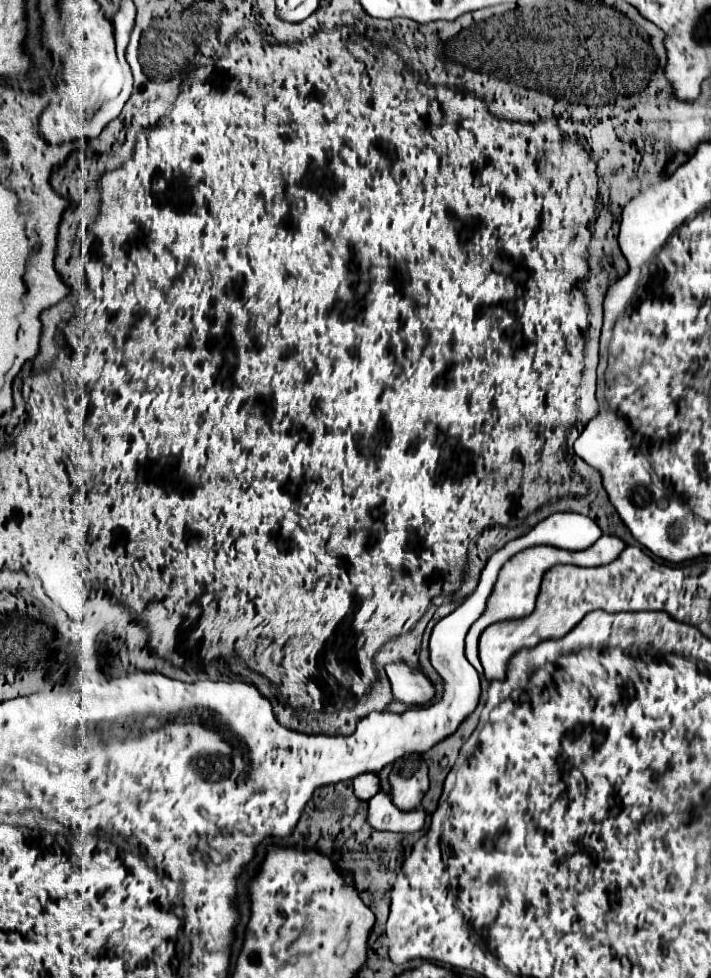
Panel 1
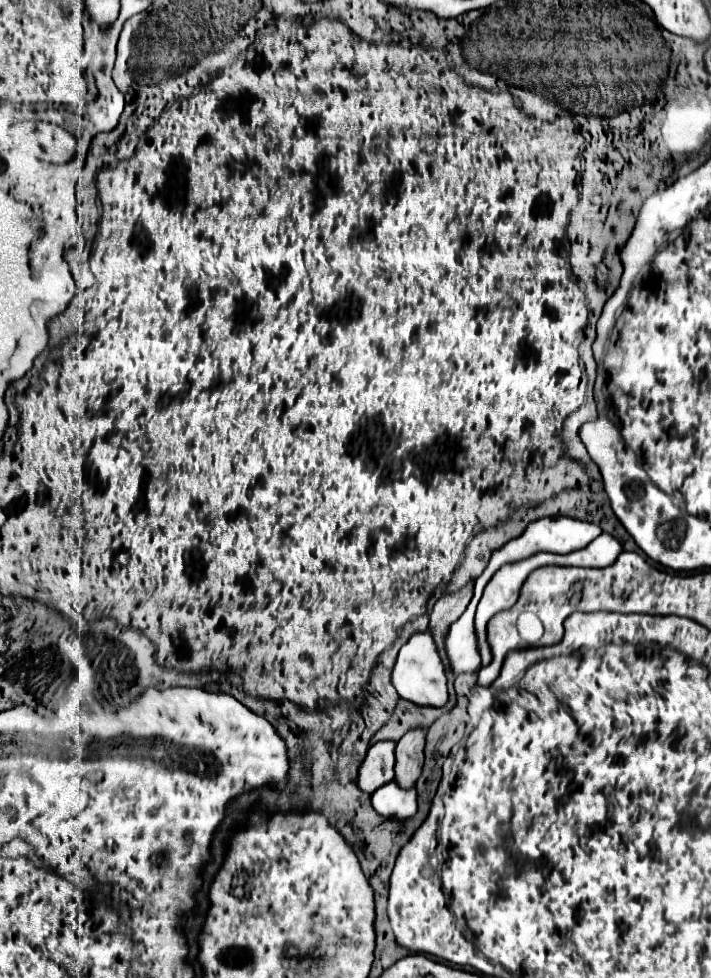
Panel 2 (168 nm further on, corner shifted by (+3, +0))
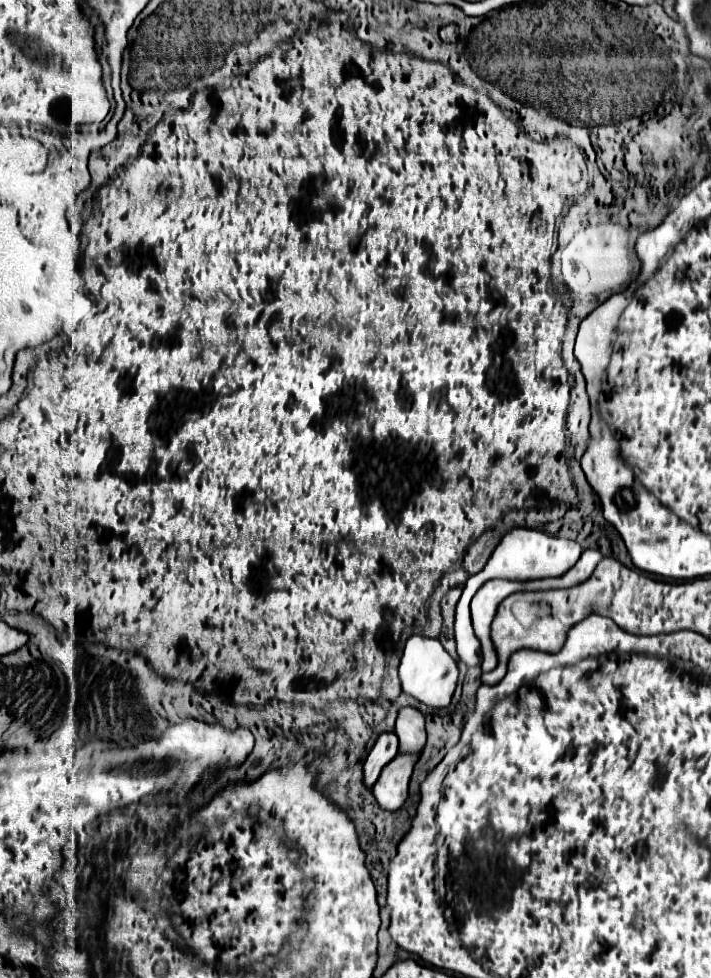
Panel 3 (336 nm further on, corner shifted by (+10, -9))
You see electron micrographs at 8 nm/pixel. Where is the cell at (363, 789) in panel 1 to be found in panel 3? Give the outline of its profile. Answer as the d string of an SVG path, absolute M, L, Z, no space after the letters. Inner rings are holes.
M383 733L379 735L377 743L373 745L371 753L367 755L363 763L363 785L371 789L375 781L379 779L383 767L393 761L397 755L397 735L395 733Z

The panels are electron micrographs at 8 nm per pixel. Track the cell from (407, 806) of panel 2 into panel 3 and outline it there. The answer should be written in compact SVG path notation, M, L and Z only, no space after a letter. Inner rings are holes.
M397 755L379 775L373 795L377 805L385 811L399 811L409 795L409 779L413 765L419 757L417 755Z

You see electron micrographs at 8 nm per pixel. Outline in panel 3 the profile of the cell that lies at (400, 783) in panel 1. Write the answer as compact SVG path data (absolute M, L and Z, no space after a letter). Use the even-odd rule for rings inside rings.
M405 707L399 711L395 735L399 737L399 753L419 755L425 747L425 717L417 709Z

